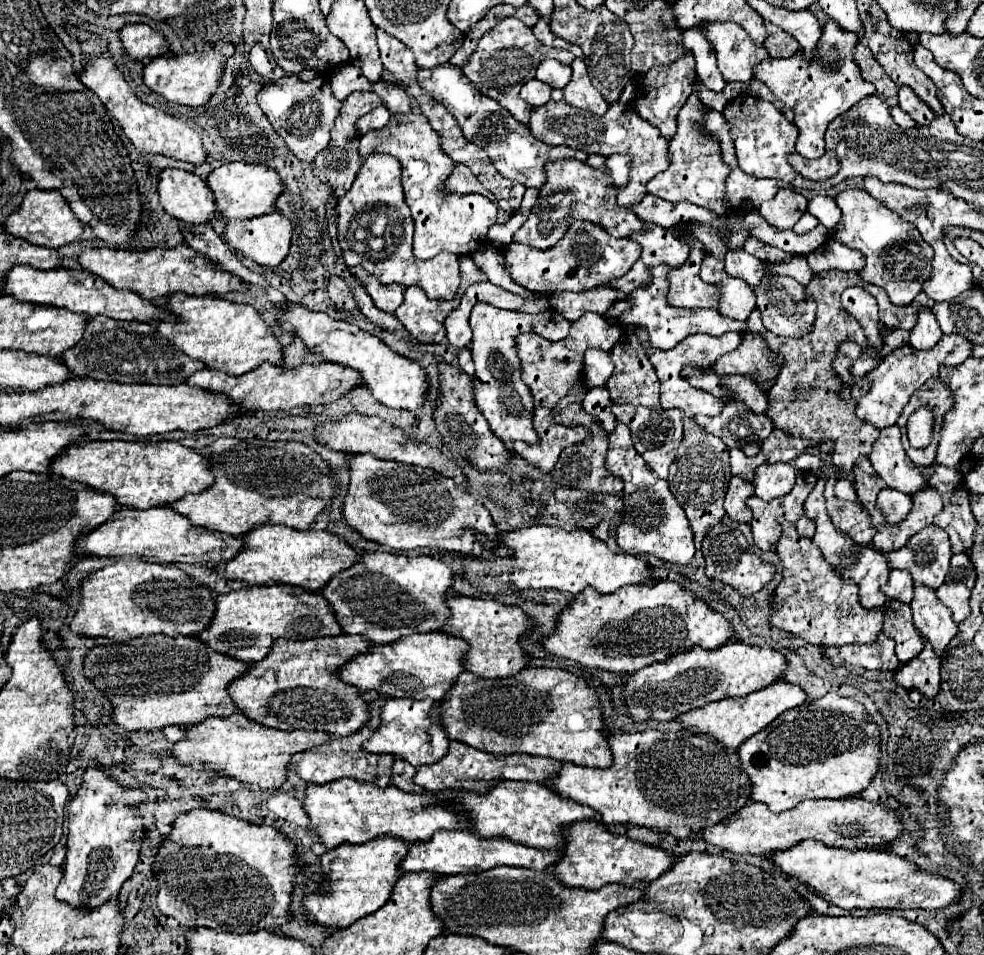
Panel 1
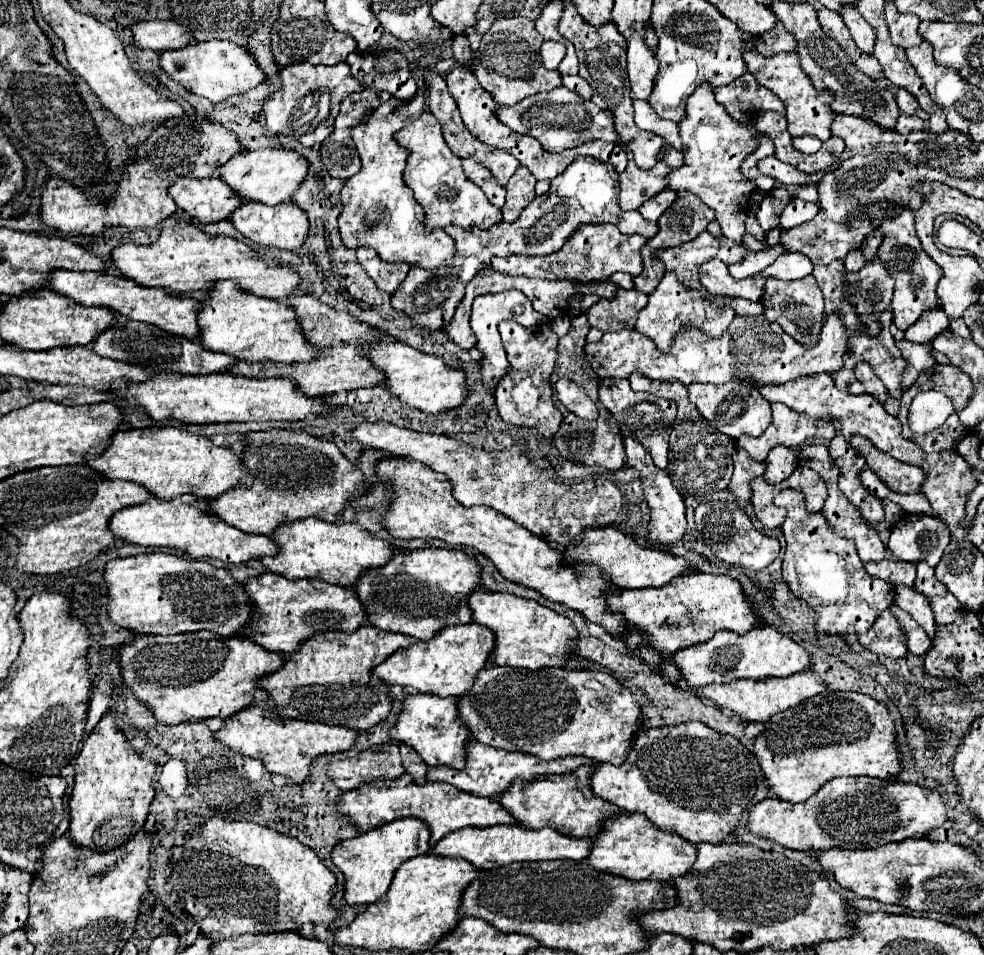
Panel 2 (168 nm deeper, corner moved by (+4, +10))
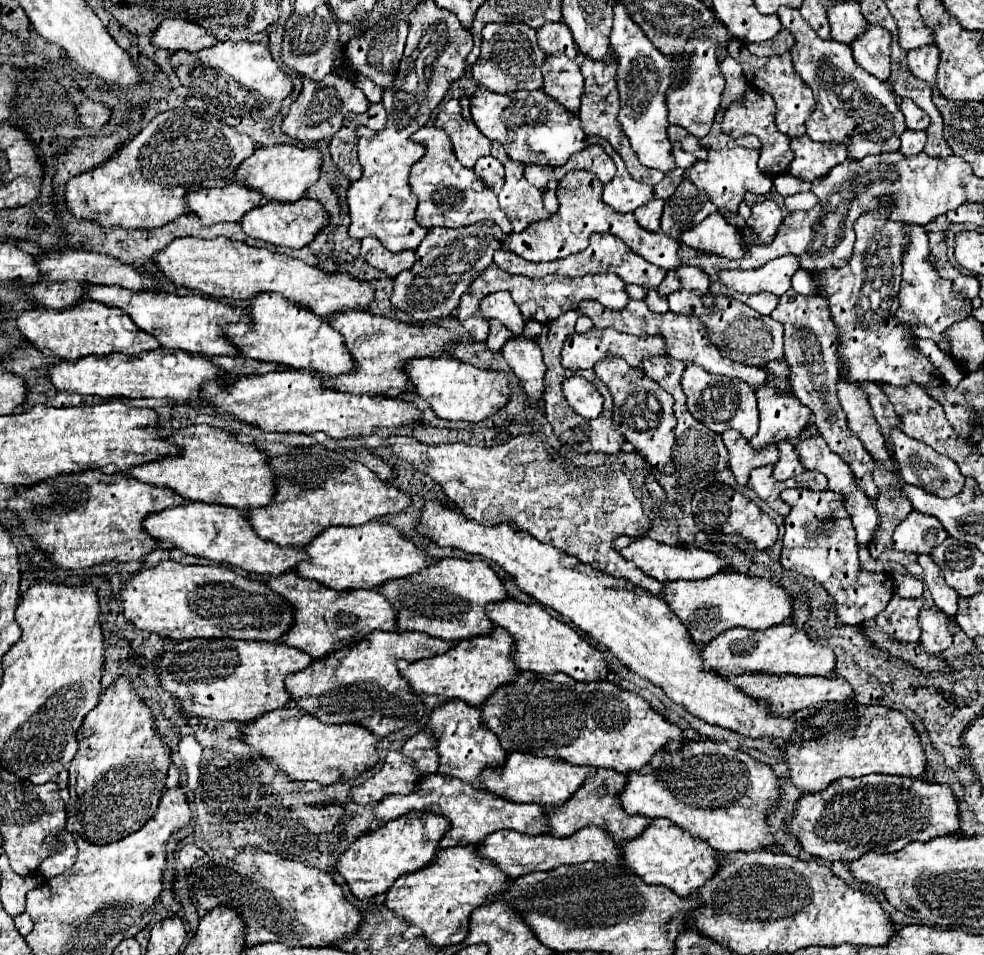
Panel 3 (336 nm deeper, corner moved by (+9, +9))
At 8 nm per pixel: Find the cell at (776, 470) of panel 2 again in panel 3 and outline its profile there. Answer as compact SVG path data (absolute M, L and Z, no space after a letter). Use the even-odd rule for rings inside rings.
M778 442L778 462L774 464L774 472L772 476L776 480L788 480L792 476L798 476L804 472L804 468L800 466L796 452L794 452L794 444L790 442Z

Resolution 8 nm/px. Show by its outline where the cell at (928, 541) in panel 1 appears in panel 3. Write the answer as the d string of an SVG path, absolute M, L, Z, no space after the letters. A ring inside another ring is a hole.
M912 510L894 530L892 548L898 552L930 554L948 538L946 530L940 526L938 518L928 518L926 514L916 514Z

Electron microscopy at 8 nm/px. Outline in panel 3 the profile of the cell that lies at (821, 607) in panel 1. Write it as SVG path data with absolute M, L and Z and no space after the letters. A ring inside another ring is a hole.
M790 488L782 490L780 498L792 508L786 516L780 564L814 580L828 592L828 596L832 596L836 624L860 626L874 620L894 596L892 578L882 572L864 572L860 568L858 546L854 540L856 532L852 522L848 522L848 514L844 514L840 494L832 494L830 490L812 492L806 488Z

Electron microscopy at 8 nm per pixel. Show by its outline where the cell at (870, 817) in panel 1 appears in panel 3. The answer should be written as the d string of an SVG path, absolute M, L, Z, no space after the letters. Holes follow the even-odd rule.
M884 774L838 778L822 792L804 794L788 820L788 834L798 840L802 850L832 862L850 862L870 850L896 852L914 840L928 842L956 830L958 808L948 786Z

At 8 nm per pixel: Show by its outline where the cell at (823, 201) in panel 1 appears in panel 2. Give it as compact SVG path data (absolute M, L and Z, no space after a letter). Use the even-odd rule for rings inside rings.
M799 185L795 189L795 197L803 201L817 201L817 185Z

